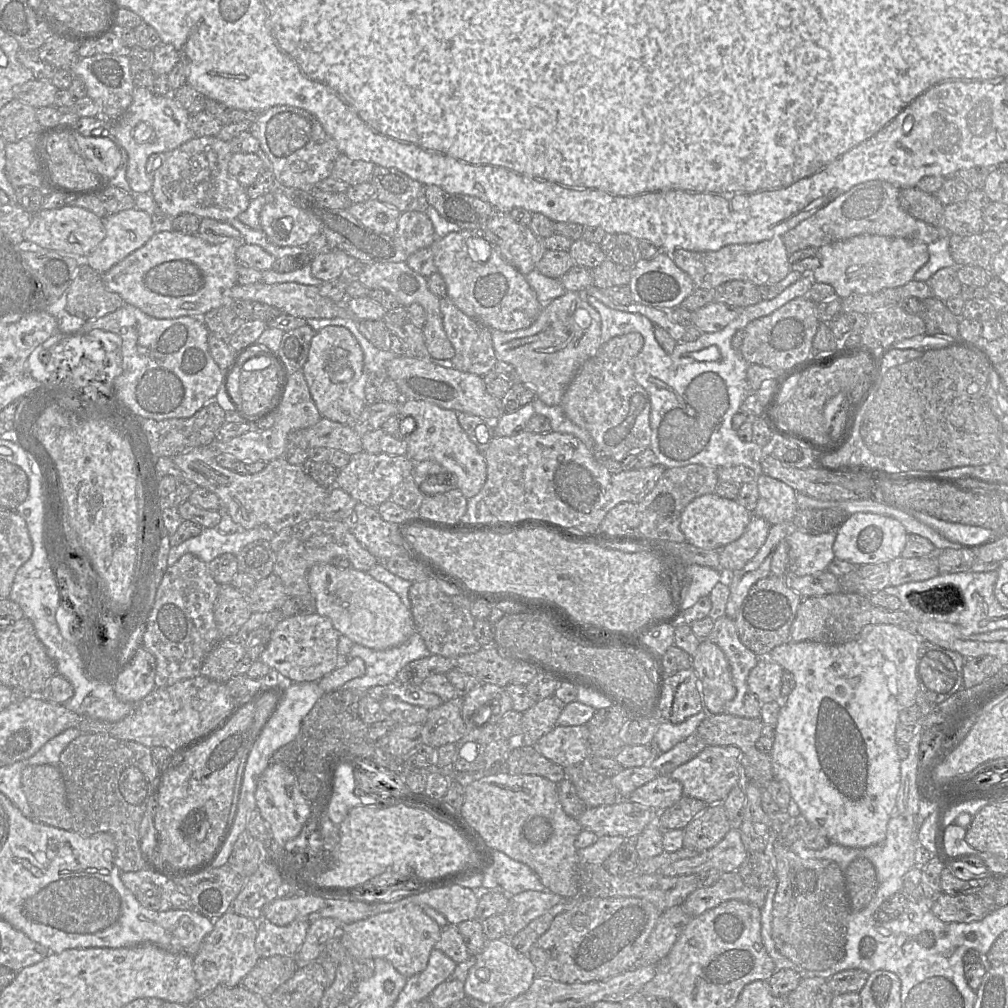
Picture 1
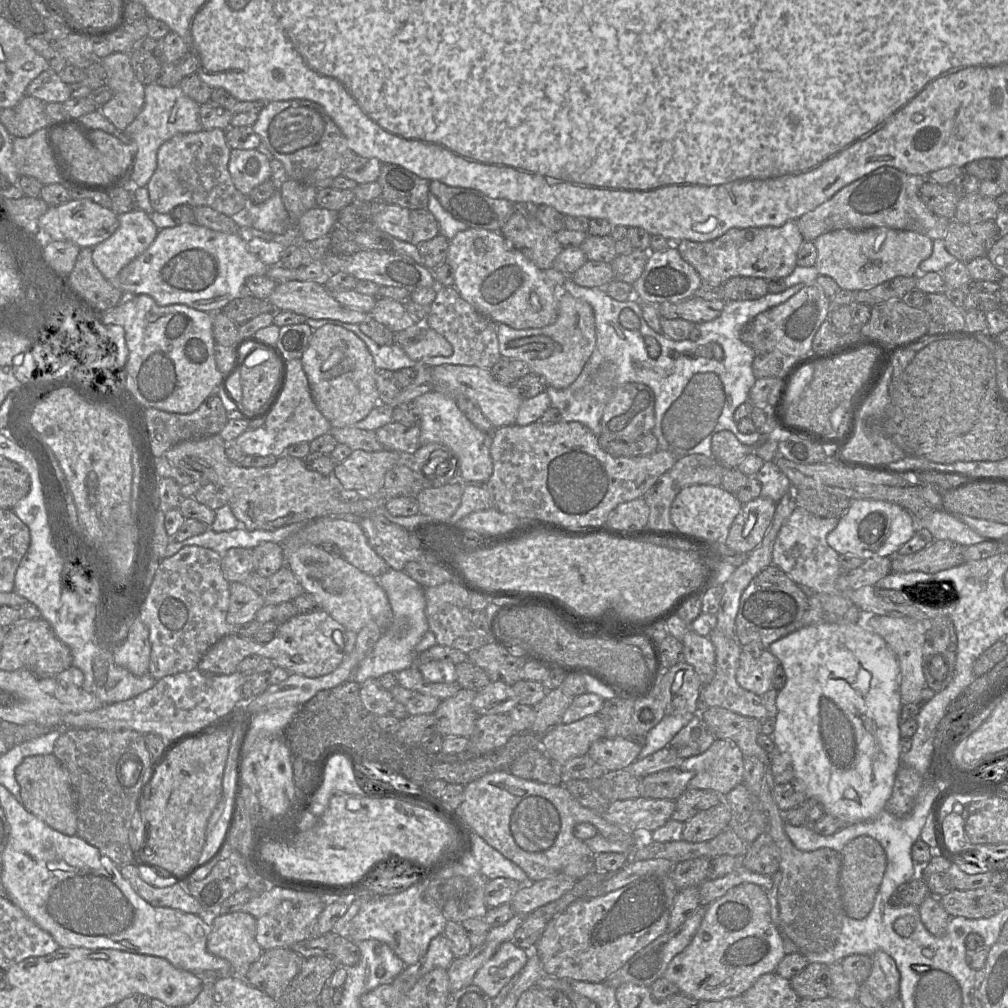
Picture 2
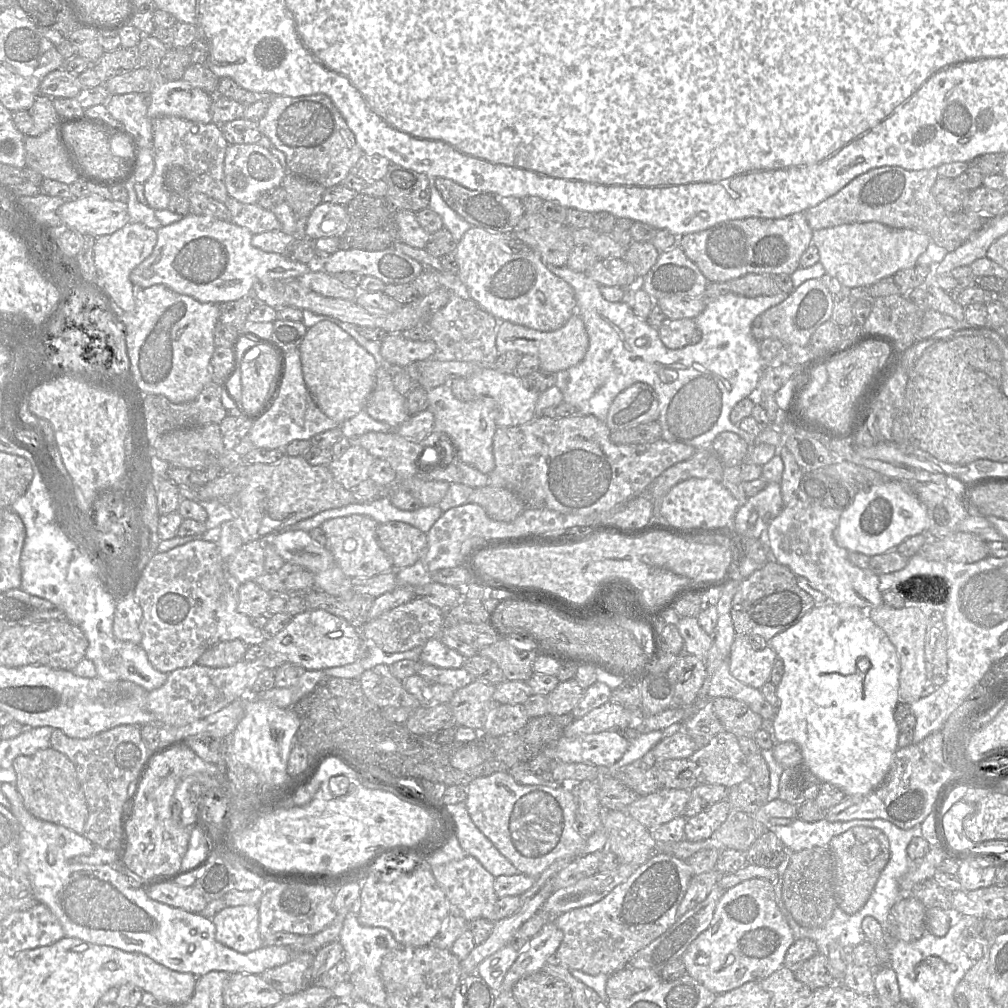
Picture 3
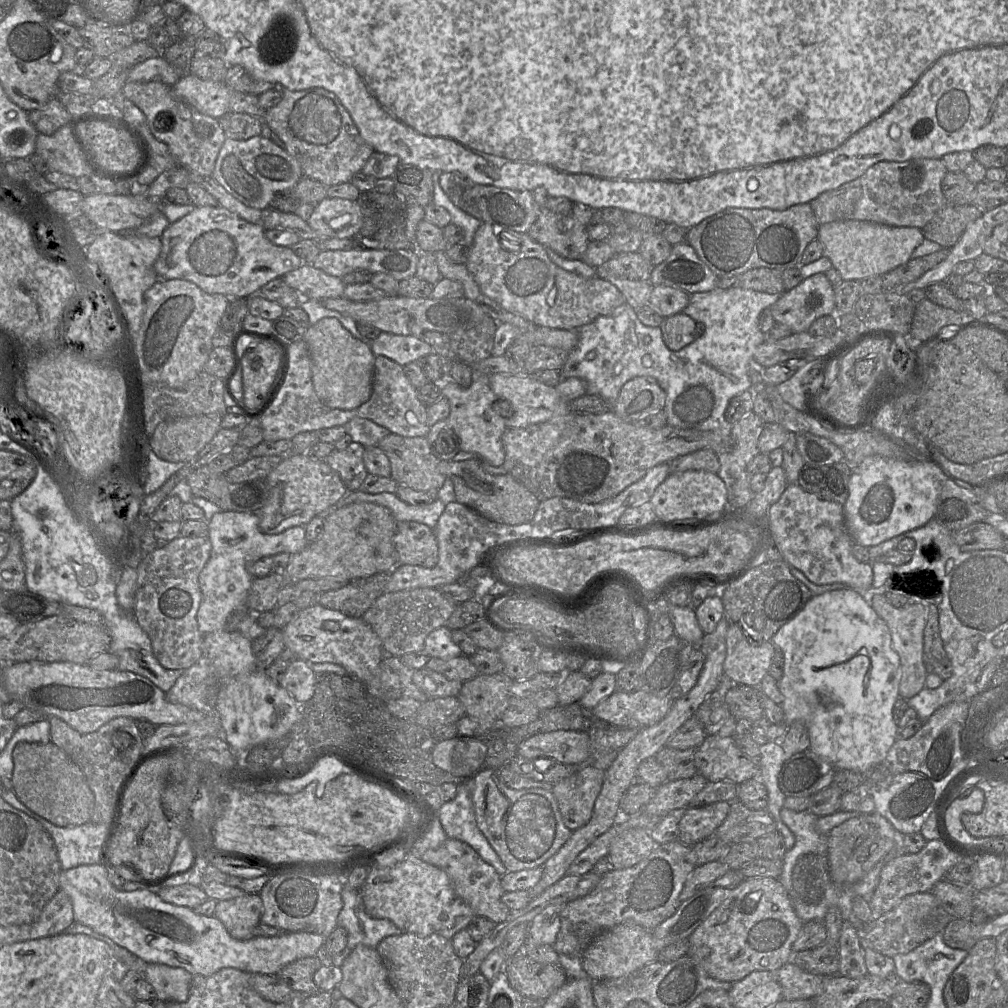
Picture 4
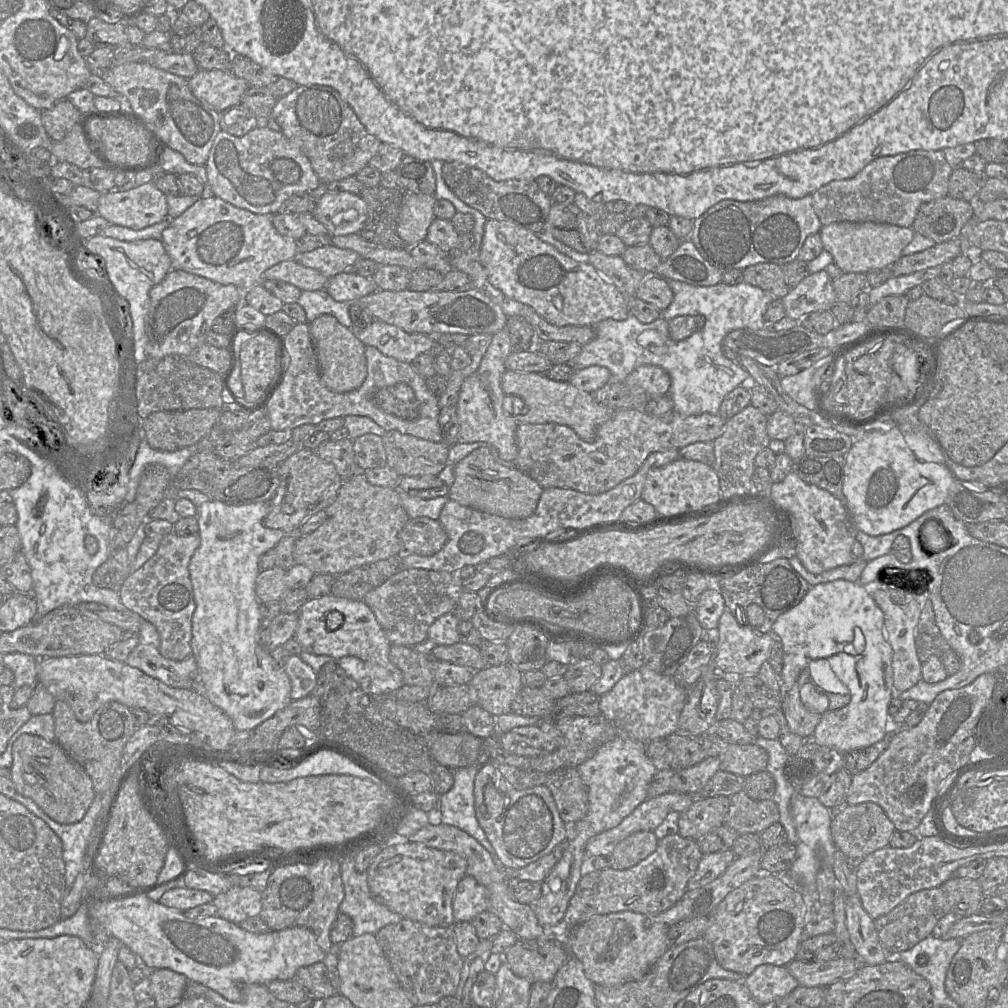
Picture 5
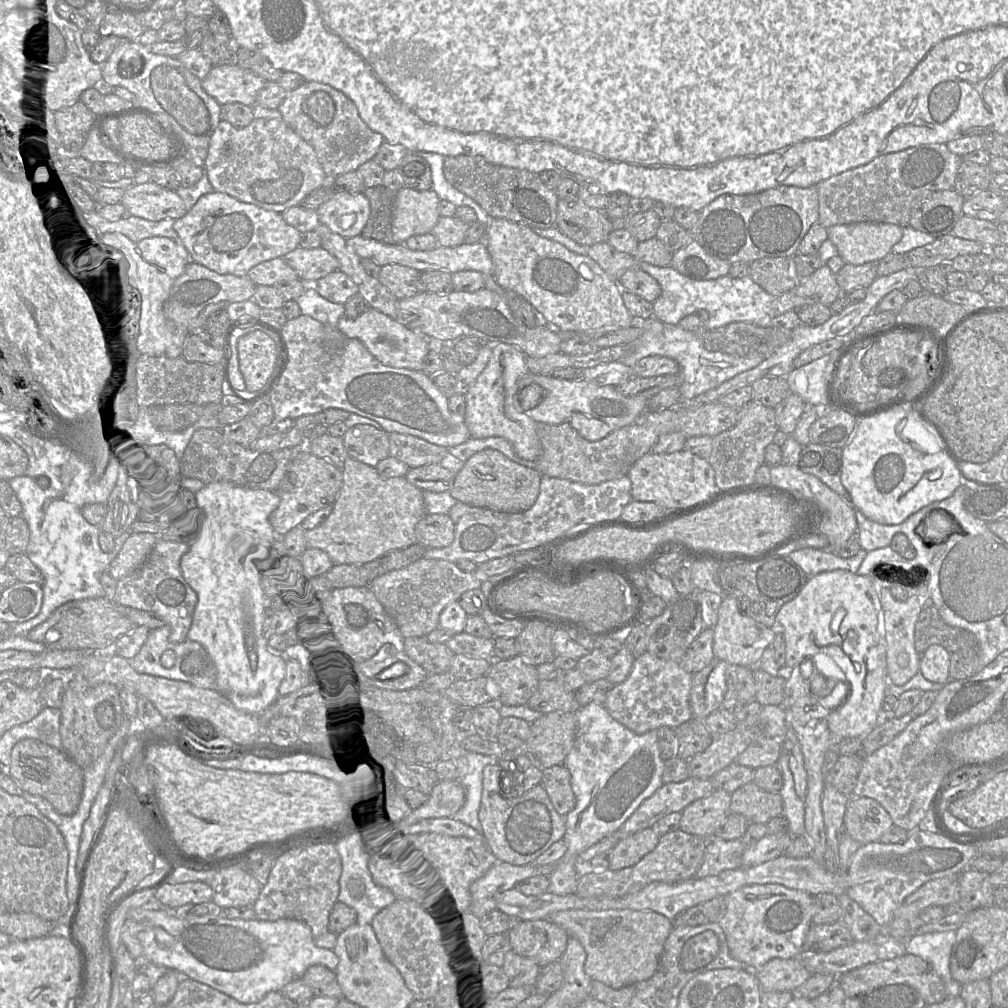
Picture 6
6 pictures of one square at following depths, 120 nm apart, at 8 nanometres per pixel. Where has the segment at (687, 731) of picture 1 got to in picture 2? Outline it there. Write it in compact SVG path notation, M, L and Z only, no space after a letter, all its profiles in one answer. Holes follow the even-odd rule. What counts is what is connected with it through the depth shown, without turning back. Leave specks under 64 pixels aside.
M693 713L670 716L665 715L645 736L645 745L642 747L637 760L641 760L658 750L666 747L671 739L694 717Z

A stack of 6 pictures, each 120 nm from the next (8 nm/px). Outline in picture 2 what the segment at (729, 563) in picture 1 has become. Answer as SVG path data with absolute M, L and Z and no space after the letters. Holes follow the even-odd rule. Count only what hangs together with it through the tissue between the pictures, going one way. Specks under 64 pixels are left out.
M762 496L743 504L729 529L725 541L727 548L749 554L759 546L772 523L776 505Z

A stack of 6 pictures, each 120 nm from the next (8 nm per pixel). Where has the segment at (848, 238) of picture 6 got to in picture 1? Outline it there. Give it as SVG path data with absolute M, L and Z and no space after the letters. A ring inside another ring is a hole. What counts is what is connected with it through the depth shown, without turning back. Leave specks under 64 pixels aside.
M873 234L854 236L818 249L820 265L813 271L814 280L830 284L842 299L851 294L872 294L901 287L912 281L930 258L928 244L924 242Z

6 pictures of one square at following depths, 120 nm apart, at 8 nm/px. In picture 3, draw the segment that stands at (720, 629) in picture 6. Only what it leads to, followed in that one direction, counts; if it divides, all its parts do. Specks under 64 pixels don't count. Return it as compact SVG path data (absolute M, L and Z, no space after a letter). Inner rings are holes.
M736 634L730 649L730 672L740 682L753 688L761 689L770 680L776 658L776 652L769 645L763 650L755 650L751 646L747 635Z

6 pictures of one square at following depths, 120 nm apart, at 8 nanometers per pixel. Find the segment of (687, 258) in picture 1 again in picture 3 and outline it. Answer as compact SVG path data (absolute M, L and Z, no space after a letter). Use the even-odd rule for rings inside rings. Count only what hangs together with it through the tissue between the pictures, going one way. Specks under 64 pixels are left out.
M804 212L782 218L747 217L679 237L679 247L709 282L725 282L749 273L791 275L812 243L813 230Z

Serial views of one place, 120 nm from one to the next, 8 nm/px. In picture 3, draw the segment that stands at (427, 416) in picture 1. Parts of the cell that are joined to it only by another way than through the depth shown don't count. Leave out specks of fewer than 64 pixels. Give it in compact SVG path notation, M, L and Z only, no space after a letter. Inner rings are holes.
M447 383L427 391L427 397L428 409L434 415L434 431L447 435L454 448L451 450L460 461L489 475L495 468L493 437L498 426L483 399L475 397L463 402L454 396Z

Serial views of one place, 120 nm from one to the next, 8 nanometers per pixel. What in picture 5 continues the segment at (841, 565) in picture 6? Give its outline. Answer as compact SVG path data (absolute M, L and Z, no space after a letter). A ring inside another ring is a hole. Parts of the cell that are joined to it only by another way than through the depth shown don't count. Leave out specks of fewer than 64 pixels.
M797 556L790 558L789 562L792 567L809 583L810 586L839 579L850 582L859 582L861 573L868 563L864 558L856 559L856 561L850 565L840 566L816 575L809 572Z

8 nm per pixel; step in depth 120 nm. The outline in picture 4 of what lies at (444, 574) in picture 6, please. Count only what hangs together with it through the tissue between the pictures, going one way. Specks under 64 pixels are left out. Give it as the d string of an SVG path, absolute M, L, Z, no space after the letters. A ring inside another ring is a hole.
M414 588L381 594L366 610L362 619L371 626L380 638L384 654L401 657L406 653L421 652L427 635L445 625L455 606L456 602L448 599L437 588Z

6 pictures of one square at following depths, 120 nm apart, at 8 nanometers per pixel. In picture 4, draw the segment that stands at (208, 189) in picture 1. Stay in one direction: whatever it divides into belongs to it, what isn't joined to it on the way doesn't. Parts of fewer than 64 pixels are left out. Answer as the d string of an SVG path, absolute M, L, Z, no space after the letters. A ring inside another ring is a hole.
M127 81L121 94L143 112L150 132L155 139L167 145L179 166L187 169L189 173L210 177L213 174L221 146L226 140L225 133L217 119L200 113L178 99L171 87L158 81Z

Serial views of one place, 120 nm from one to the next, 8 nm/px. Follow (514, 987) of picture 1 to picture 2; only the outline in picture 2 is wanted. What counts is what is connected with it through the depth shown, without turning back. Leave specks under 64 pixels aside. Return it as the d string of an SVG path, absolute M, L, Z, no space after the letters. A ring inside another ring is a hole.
M512 942L501 944L495 954L476 972L472 983L491 999L522 970L528 960L528 950L516 947Z

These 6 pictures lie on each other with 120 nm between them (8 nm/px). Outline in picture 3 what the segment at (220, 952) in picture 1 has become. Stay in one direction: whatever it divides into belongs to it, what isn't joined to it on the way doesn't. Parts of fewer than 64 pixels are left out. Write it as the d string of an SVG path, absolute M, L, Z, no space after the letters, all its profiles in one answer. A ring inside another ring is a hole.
M257 905L227 906L212 919L216 927L216 940L239 952L249 953L264 945L259 933L259 908Z

